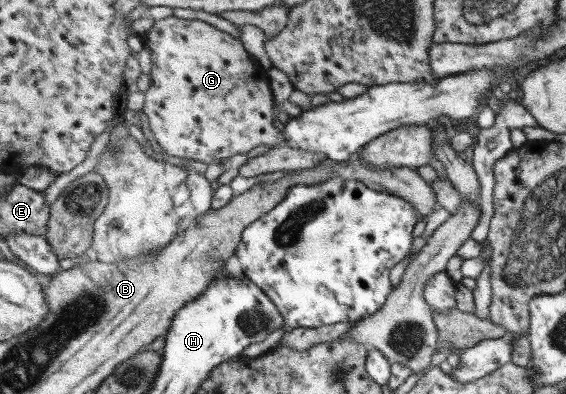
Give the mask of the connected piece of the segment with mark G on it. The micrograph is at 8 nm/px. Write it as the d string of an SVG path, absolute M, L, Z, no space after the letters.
M168 16L162 18L152 24L149 24L149 29L144 36L145 47L151 51L151 76L149 88L144 92L145 101L142 110L146 113L149 119L149 127L153 132L153 137L168 155L174 155L178 158L188 158L194 161L200 161L205 164L217 163L221 160L227 161L229 157L240 155L256 149L261 146L288 146L285 140L283 130L278 131L274 125L274 95L270 88L270 79L268 79L267 69L263 68L258 61L247 50L242 39L236 39L234 35L220 31L211 23L202 20L184 19L181 17Z

